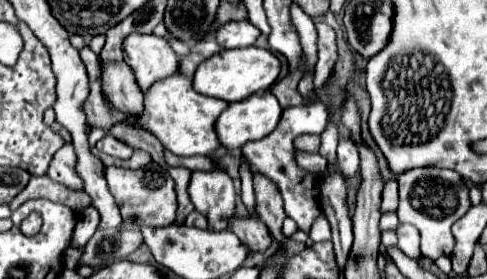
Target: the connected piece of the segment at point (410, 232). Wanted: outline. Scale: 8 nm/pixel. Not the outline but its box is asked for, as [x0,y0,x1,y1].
[396,224,420,259]

